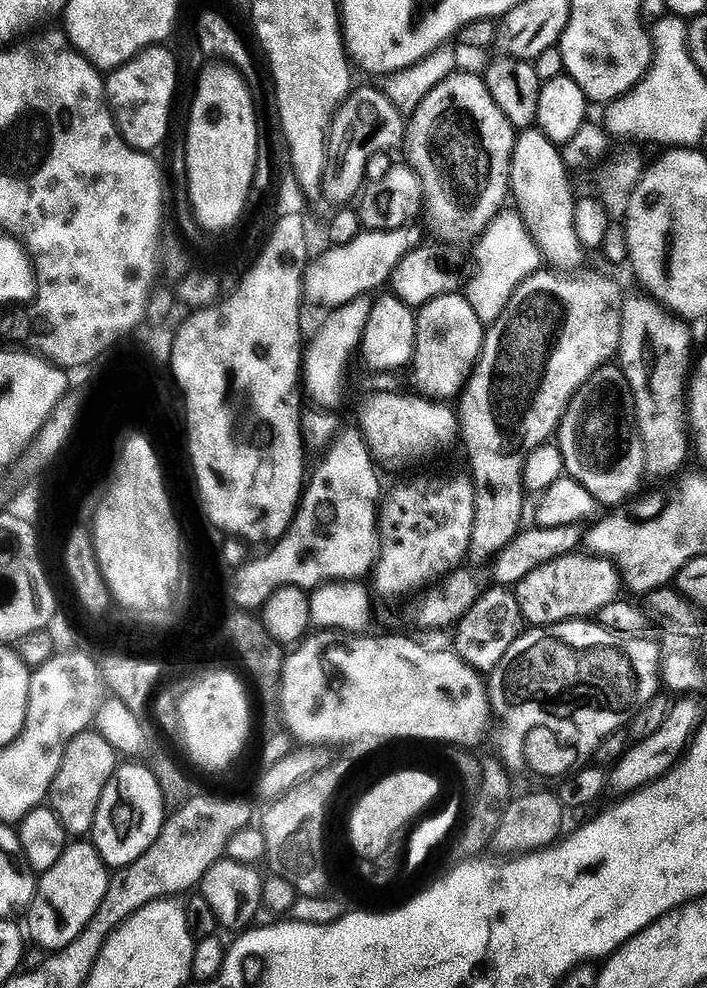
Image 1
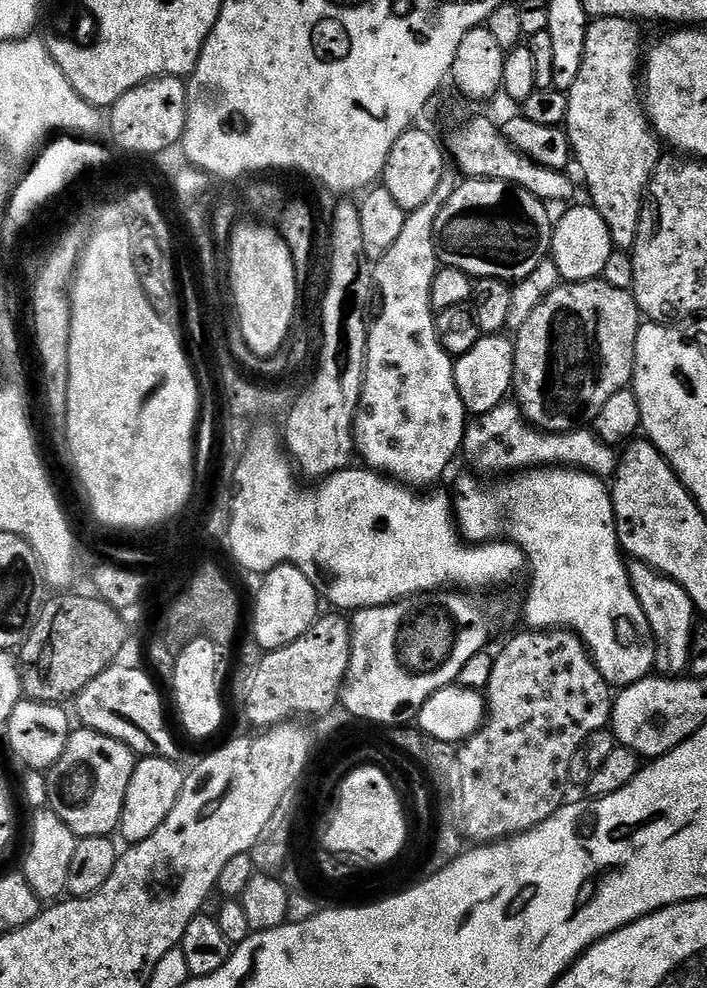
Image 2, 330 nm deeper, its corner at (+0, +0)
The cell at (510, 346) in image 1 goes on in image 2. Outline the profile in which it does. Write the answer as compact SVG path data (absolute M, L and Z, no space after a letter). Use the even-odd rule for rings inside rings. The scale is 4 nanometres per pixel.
M602 278L560 283L543 302L538 306L534 306L534 314L530 314L530 318L526 318L526 322L522 322L522 326L515 329L514 332L515 348L513 350L514 360L511 391L514 393L514 402L520 407L520 412L524 415L525 420L532 427L538 428L542 432L555 434L573 431L579 425L576 423L579 422L580 415L583 412L588 415L588 418L595 418L602 410L602 406L606 406L606 402L610 402L610 398L614 398L614 394L618 394L618 390L627 388L632 383L632 371L636 365L636 339L638 338L638 330L641 323L642 313L636 304L636 299L629 290L618 290L618 286L610 286Z

